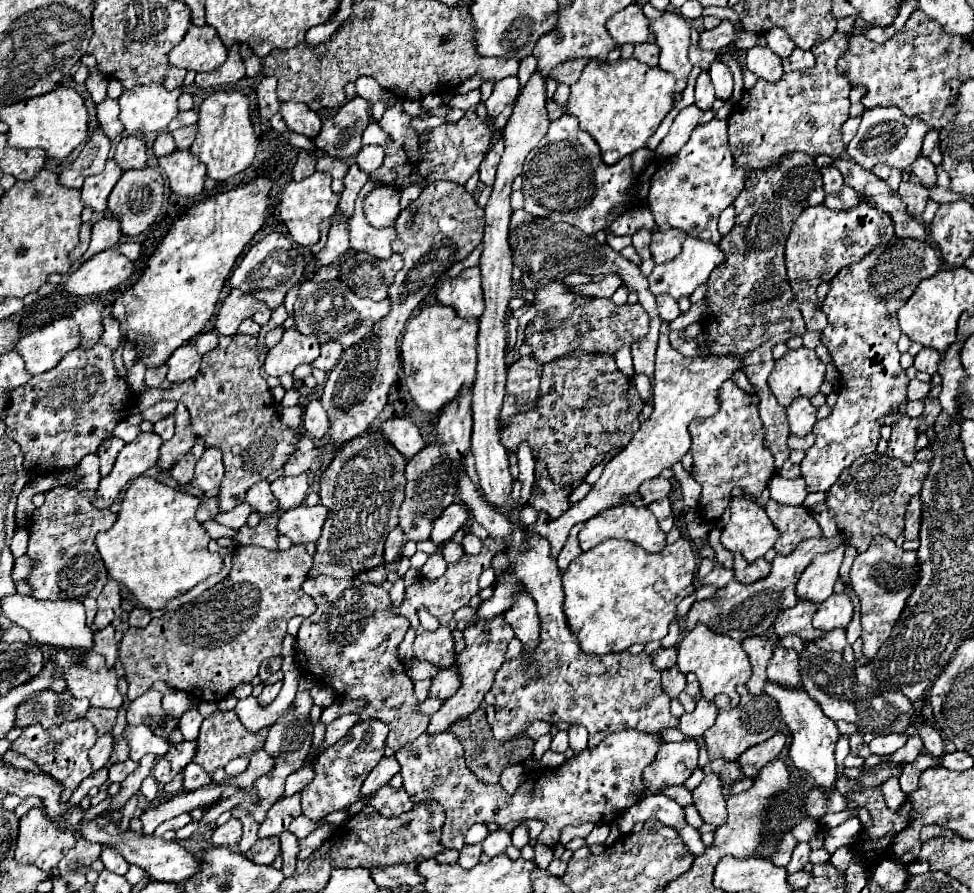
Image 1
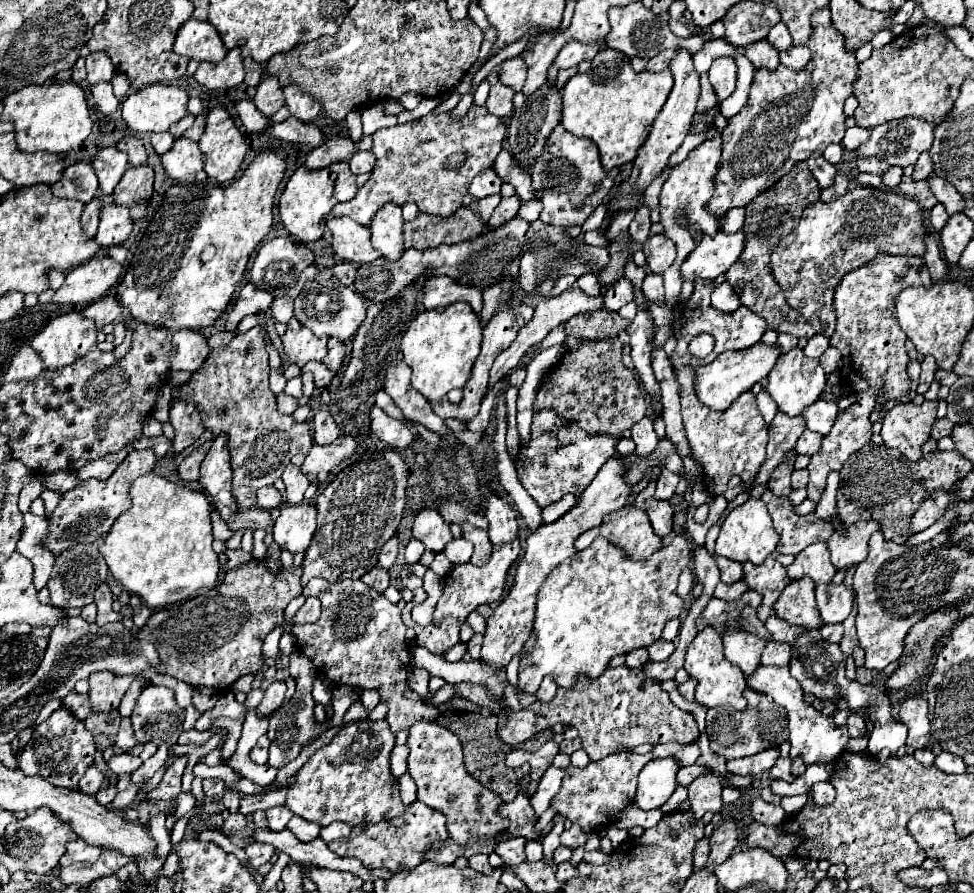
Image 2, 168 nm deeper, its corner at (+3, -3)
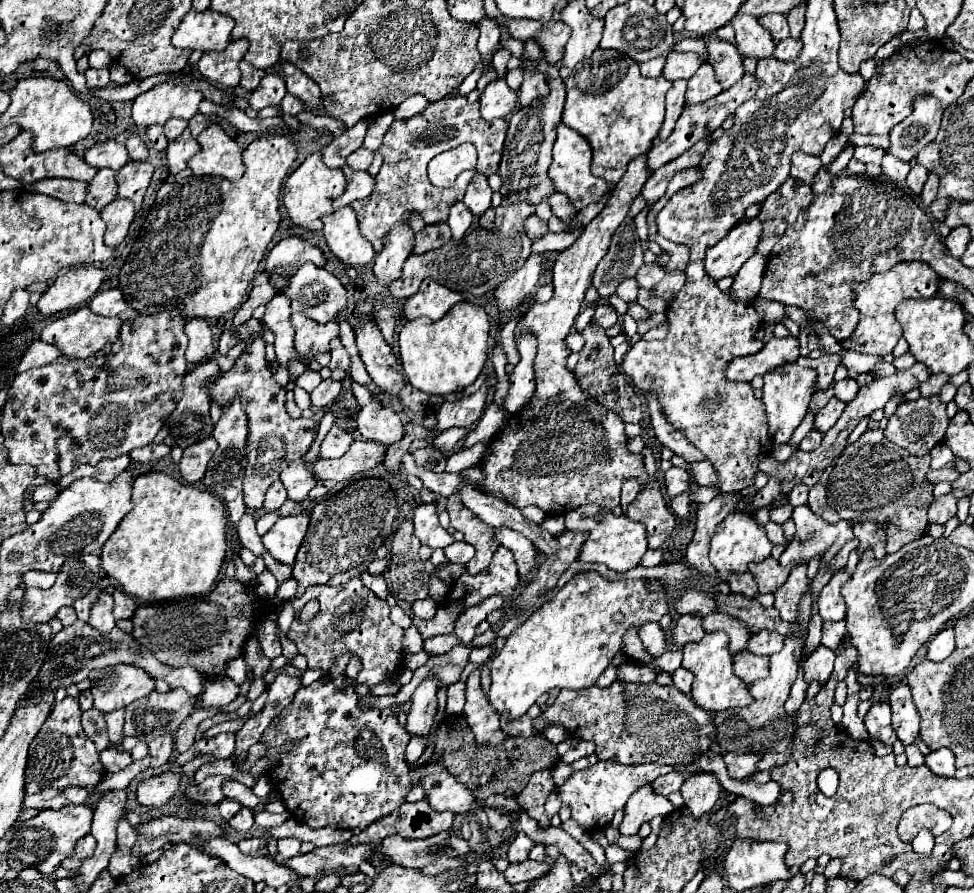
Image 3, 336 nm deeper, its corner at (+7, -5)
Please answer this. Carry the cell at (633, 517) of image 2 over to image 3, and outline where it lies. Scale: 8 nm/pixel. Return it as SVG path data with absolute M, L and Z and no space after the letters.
M585 505L585 507L577 507L577 509L566 513L564 519L567 529L589 531L589 537L587 537L587 541L581 547L579 561L603 563L603 565L607 565L609 569L613 569L617 573L625 573L625 571L637 567L641 557L649 549L647 547L647 531L645 531L643 523L629 519L627 515L615 517L611 511L607 511L603 507Z

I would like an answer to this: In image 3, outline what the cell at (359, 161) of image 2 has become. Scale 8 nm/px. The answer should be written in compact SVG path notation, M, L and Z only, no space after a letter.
M357 149L357 151L353 151L349 157L347 157L347 165L353 169L353 171L365 171L365 169L369 169L369 165L371 165L371 161L373 161L373 151L367 151L367 149Z

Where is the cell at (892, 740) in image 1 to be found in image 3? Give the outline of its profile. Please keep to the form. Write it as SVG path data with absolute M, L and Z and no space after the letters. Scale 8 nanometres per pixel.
M875 703L871 705L867 717L865 717L865 727L873 739L879 739L885 745L893 745L897 741L897 735L891 727L891 711L889 703Z

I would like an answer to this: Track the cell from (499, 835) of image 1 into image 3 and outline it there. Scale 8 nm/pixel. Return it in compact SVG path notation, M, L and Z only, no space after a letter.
M519 833L519 835L515 837L515 841L509 845L507 861L509 861L509 863L521 863L521 861L525 861L533 845L535 845L535 843L533 843L525 833Z

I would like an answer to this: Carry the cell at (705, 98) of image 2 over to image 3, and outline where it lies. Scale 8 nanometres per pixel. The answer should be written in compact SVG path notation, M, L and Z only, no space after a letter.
M709 63L701 65L697 69L697 73L693 75L693 79L687 81L687 91L685 91L685 103L703 103L705 99L711 99L715 95L719 95L723 89L717 83L715 75L713 75L713 67L709 67Z

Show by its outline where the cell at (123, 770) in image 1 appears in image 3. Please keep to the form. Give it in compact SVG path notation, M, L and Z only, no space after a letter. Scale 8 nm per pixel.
M107 747L105 751L101 751L101 763L103 763L105 771L115 773L115 771L121 771L121 769L125 769L127 765L131 765L133 759L131 759L131 753L127 753L127 751L121 751L121 753L119 753L119 751Z

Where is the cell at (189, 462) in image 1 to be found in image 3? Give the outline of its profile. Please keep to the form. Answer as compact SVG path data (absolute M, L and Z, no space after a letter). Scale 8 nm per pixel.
M213 437L187 447L179 461L179 471L181 471L183 479L189 483L197 483L199 479L203 479L207 463L213 457L215 449L217 449L217 441Z

